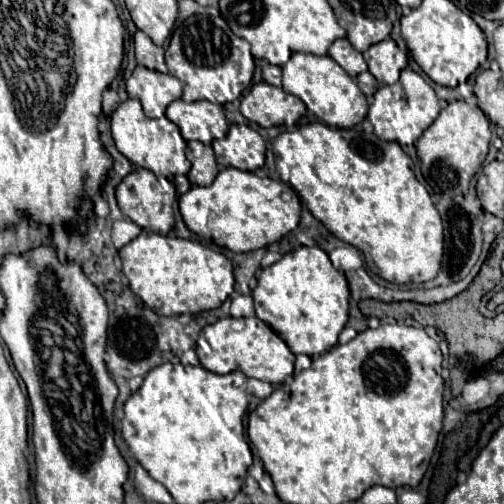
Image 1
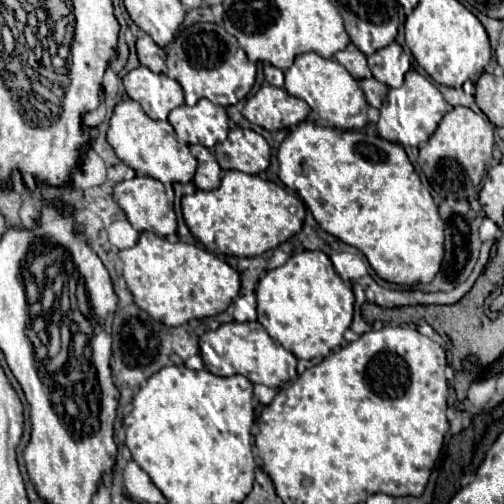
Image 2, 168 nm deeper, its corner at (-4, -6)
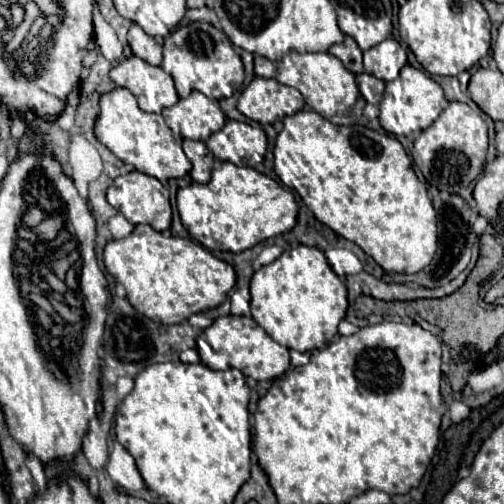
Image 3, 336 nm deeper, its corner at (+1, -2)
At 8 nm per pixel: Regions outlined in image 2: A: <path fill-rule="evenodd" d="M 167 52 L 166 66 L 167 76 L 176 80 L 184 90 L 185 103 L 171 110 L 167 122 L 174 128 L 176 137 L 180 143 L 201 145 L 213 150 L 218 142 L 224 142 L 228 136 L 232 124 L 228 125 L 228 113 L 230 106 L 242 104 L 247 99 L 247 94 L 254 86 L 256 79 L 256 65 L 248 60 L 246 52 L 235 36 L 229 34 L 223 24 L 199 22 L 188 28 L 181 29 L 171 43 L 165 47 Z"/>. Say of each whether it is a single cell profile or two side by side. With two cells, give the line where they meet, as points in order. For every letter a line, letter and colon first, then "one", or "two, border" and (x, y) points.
A: two, border (184, 103), (193, 105), (202, 97), (205, 97), (228, 110)

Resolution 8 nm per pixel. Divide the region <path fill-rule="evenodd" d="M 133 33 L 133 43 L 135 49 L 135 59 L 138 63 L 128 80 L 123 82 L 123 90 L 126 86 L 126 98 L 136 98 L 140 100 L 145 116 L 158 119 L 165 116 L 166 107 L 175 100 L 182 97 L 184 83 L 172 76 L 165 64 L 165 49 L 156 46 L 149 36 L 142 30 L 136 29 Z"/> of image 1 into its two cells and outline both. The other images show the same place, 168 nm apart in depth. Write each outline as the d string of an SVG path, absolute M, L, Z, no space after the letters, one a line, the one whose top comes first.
M136 29L133 33L133 43L135 49L135 59L139 66L144 66L149 70L169 73L165 64L165 49L156 46L149 36L142 30Z
M136 66L128 80L123 82L123 90L126 86L126 98L140 100L145 116L158 119L165 116L166 107L182 97L184 83L170 73L149 70L144 66Z

